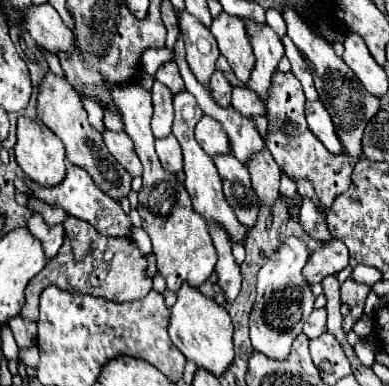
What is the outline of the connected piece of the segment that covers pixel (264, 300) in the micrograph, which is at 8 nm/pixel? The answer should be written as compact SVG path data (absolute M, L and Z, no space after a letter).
M288 238L258 272L258 296L250 314L250 340L254 350L268 358L286 360L290 356L290 346L302 332L302 326L314 308L310 286L302 280L300 274L308 256L310 250L304 242Z

